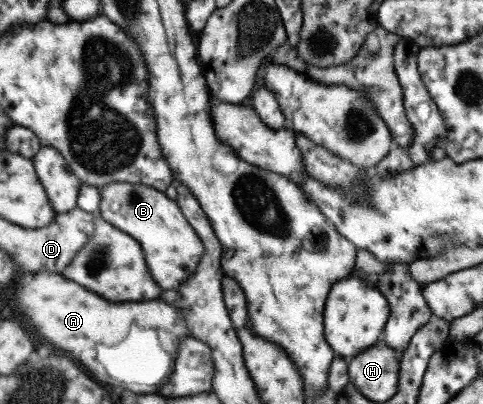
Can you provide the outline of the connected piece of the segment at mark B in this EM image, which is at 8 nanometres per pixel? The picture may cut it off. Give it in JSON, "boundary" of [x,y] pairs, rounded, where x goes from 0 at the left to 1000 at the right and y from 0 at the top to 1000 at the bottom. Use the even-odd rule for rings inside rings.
{"boundary":[[[222,453],[203,473],[205,535],[290,604],[304,668],[333,718],[369,710],[373,698],[400,678],[422,614],[360,495],[294,455]]]}

